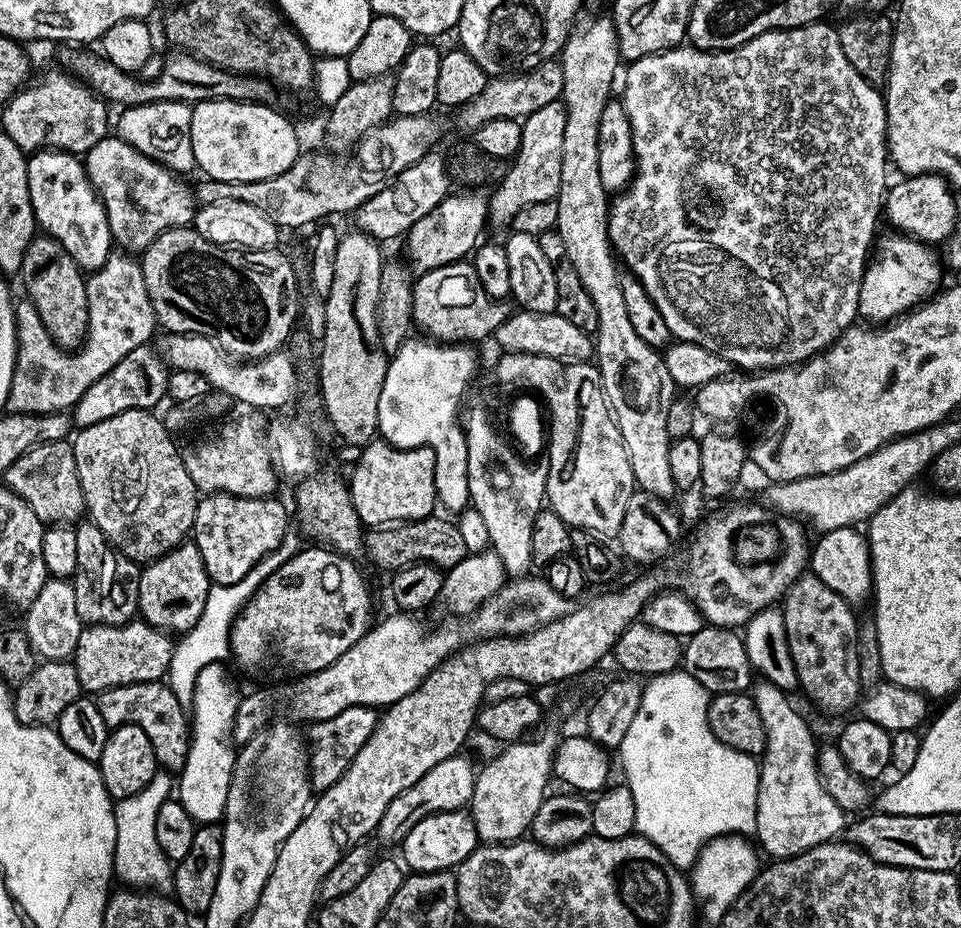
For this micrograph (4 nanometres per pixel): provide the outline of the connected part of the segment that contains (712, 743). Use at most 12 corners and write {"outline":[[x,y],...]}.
{"outline":[[653,676],[618,749],[635,831],[675,868],[756,831],[757,757],[710,694]]}

